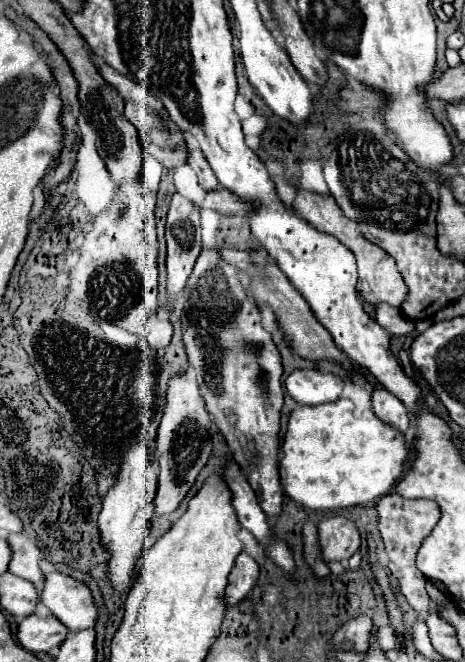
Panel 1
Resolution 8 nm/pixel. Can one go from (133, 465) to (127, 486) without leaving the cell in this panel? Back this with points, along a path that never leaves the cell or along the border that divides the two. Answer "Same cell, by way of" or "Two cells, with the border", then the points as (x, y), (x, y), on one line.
Same cell, by way of (132, 484)

